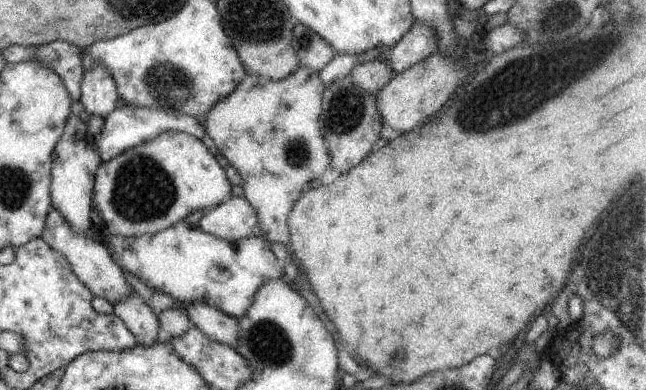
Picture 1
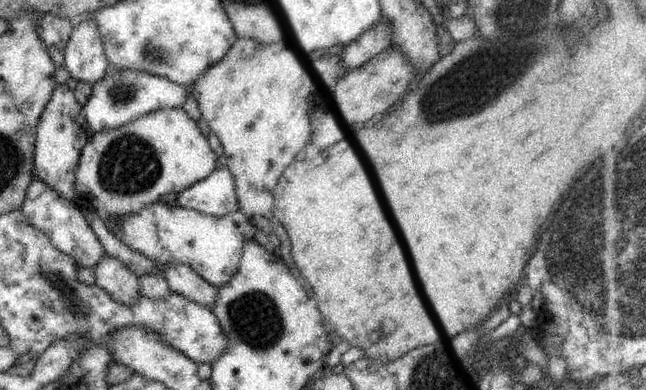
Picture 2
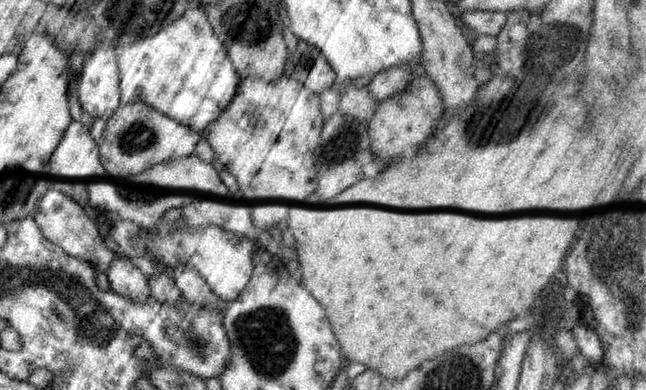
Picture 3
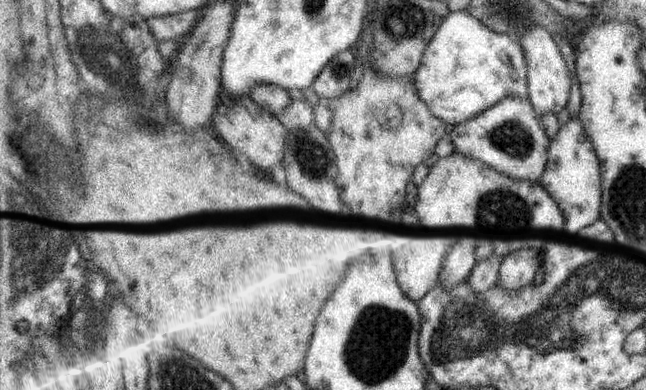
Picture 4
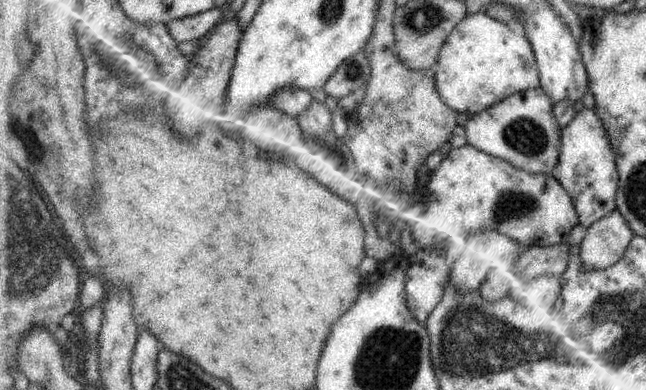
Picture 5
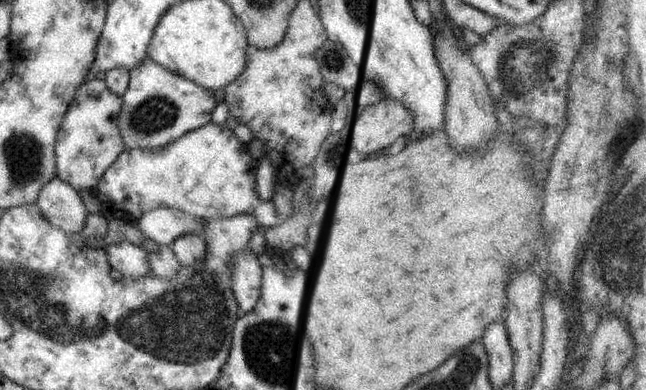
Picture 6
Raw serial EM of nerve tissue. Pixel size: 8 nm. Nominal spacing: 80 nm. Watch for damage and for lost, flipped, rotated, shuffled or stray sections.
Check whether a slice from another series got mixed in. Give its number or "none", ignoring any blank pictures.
none

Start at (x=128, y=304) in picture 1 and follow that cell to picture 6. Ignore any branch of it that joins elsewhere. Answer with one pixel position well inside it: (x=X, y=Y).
(x=128, y=259)

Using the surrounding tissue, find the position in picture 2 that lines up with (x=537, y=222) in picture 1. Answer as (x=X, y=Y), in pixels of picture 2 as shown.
(x=496, y=210)

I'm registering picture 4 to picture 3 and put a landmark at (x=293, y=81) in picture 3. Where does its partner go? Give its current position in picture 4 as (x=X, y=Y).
(x=356, y=82)

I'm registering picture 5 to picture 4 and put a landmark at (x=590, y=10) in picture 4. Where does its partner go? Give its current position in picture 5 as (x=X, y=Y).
(x=606, y=11)

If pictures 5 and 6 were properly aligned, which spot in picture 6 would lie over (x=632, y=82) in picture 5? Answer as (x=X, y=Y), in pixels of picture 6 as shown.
(x=50, y=52)

